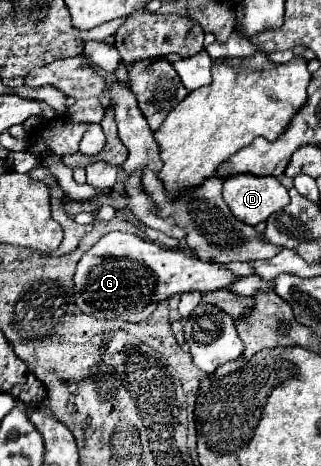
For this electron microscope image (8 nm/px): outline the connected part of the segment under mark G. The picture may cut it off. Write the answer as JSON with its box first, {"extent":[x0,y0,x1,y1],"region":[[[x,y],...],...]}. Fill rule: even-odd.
{"extent":[74,233,236,321],"region":[[[130,233],[104,235],[82,259],[74,275],[74,297],[82,313],[98,319],[142,321],[160,301],[188,291],[218,291],[230,287],[236,275],[222,265],[200,261],[196,255],[166,249]],[[82,297],[82,301],[78,301]]]}

